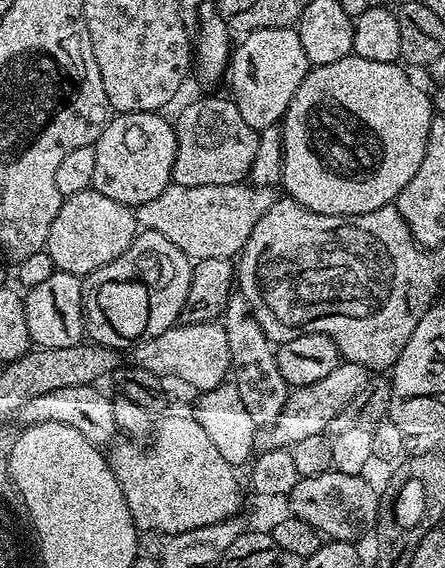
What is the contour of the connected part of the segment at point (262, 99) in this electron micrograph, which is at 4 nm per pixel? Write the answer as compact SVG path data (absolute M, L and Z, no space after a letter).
M293 26L255 30L248 33L242 40L245 41L238 48L236 45L231 56L232 99L237 101L237 109L243 122L247 122L247 126L260 130L272 124L280 125L291 98L295 98L295 90L299 90L303 78L309 73L311 67L307 54L303 54L303 42L299 42L299 34Z

